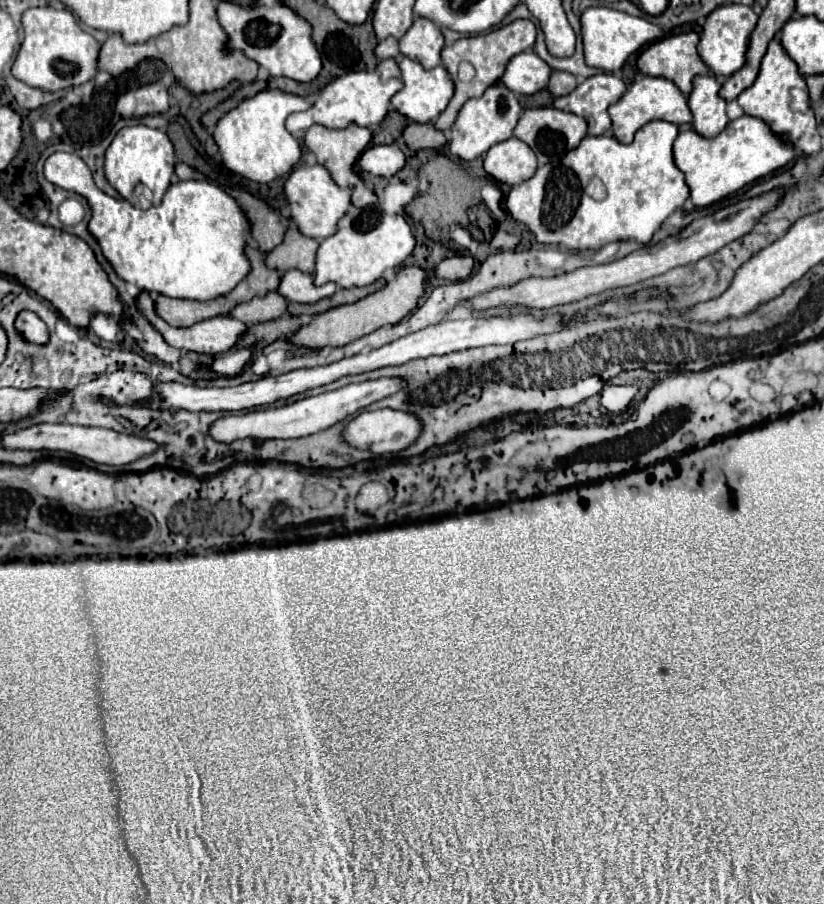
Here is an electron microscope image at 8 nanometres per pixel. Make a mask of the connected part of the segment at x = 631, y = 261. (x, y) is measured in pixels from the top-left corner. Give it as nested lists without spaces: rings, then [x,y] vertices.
[[[775,188],[771,192],[765,192],[761,196],[749,198],[749,200],[741,200],[737,204],[725,206],[715,210],[713,214],[707,214],[703,218],[693,220],[687,228],[683,228],[679,234],[675,236],[667,236],[665,240],[657,242],[655,246],[645,246],[637,252],[631,252],[629,256],[609,262],[609,264],[601,264],[601,266],[587,266],[587,268],[579,268],[575,272],[569,274],[561,274],[561,276],[553,276],[553,278],[529,278],[523,280],[511,288],[495,288],[483,296],[477,296],[473,300],[465,300],[461,302],[463,308],[469,310],[483,310],[489,306],[513,306],[513,304],[525,304],[527,308],[553,308],[559,304],[567,304],[573,300],[581,300],[589,294],[599,294],[603,290],[609,288],[619,288],[619,286],[631,286],[637,284],[641,280],[665,274],[667,270],[675,268],[675,266],[685,266],[691,262],[701,260],[703,256],[709,256],[713,252],[717,252],[719,248],[723,248],[725,244],[745,236],[747,232],[751,232],[759,220],[775,210],[779,206],[779,200],[783,200],[785,196],[785,188]]]

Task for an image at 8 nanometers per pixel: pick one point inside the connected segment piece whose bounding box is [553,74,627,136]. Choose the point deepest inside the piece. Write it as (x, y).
(590, 100)

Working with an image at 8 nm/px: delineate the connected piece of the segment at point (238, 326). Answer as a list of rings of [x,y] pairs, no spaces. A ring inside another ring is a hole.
[[[141,292],[137,296],[137,308],[143,316],[147,316],[147,320],[151,320],[151,324],[155,324],[155,328],[159,328],[159,334],[163,336],[163,340],[167,340],[167,344],[171,344],[173,348],[179,348],[179,350],[193,350],[193,352],[201,352],[201,354],[217,354],[217,352],[227,352],[231,350],[239,336],[247,330],[247,326],[235,318],[229,318],[229,316],[215,316],[215,318],[207,318],[207,320],[201,320],[189,328],[173,328],[169,326],[165,320],[161,320],[155,312],[155,302],[153,298],[149,296],[149,292]]]

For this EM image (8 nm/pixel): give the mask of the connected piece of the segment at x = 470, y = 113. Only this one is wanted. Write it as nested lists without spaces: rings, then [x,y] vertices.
[[[501,82],[489,86],[481,98],[471,98],[461,108],[451,128],[453,132],[451,142],[449,142],[451,152],[463,160],[475,160],[483,156],[493,144],[499,144],[513,136],[513,128],[519,120],[519,114],[521,114],[521,106],[519,106],[517,96],[511,90],[507,90]]]

